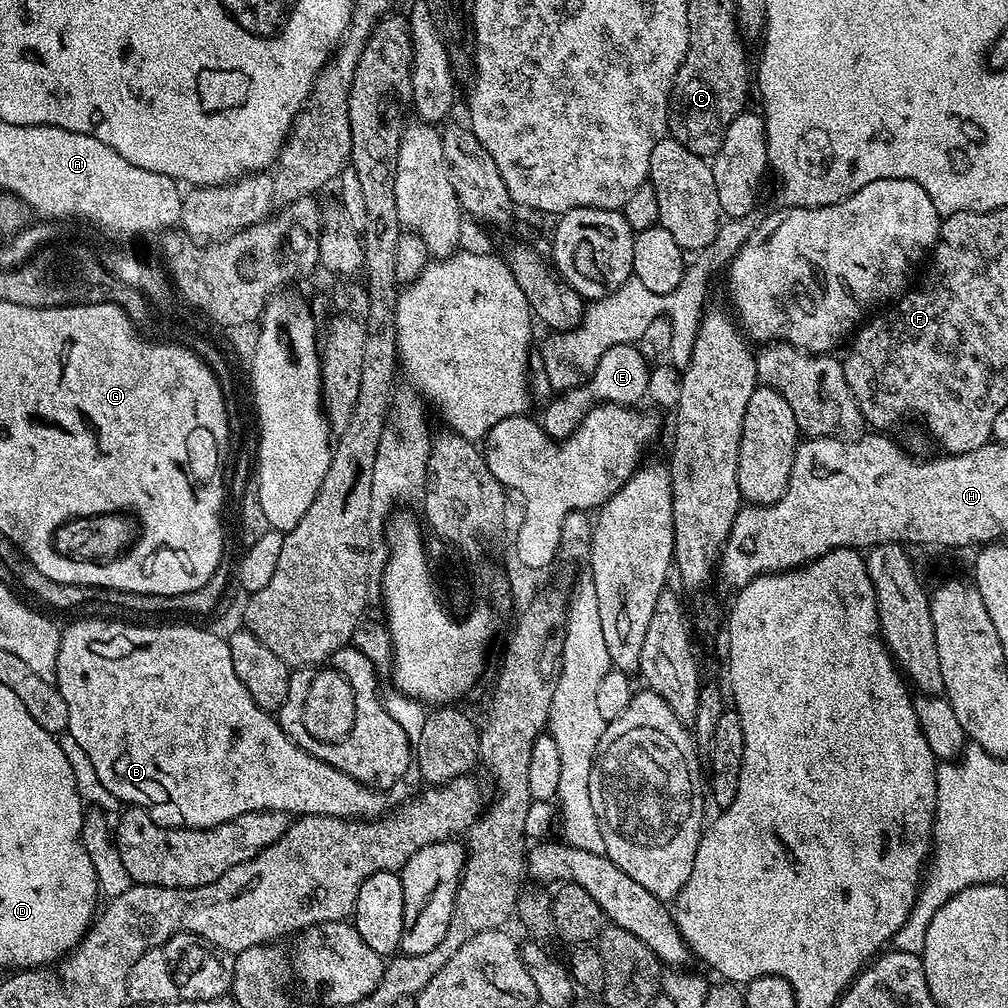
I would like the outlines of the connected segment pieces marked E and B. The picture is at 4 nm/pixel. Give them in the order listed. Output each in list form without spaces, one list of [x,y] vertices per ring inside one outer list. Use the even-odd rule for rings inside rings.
[[[616,344],[600,356],[595,368],[590,373],[590,384],[582,384],[561,391],[555,395],[540,416],[540,423],[547,434],[554,439],[563,440],[575,432],[580,422],[595,402],[634,406],[644,400],[651,380],[649,361],[641,354],[639,347],[633,344]]]
[[[81,618],[76,620],[69,628],[65,627],[60,633],[60,645],[58,646],[58,666],[56,667],[56,679],[54,681],[59,688],[62,698],[66,698],[66,711],[69,712],[67,735],[74,738],[74,742],[78,742],[78,746],[82,746],[82,750],[86,750],[90,763],[94,765],[94,770],[98,773],[98,782],[102,782],[102,786],[106,786],[106,790],[110,790],[110,794],[114,794],[121,802],[128,806],[153,806],[152,804],[164,804],[169,800],[176,807],[176,812],[181,816],[183,823],[190,828],[213,828],[222,822],[230,822],[234,818],[238,818],[242,814],[250,814],[251,812],[287,812],[293,817],[298,816],[333,816],[334,818],[346,818],[347,820],[375,820],[385,815],[383,791],[377,790],[367,784],[358,782],[354,778],[350,778],[350,774],[346,774],[342,770],[338,770],[334,766],[330,766],[326,762],[322,762],[318,758],[311,756],[304,748],[297,746],[290,739],[283,728],[280,727],[280,721],[273,713],[262,710],[258,706],[258,702],[254,702],[254,698],[250,698],[250,690],[246,690],[246,686],[242,686],[238,674],[234,674],[234,662],[230,658],[230,646],[227,639],[223,635],[219,636],[216,632],[207,632],[204,628],[195,628],[192,624],[164,624],[161,628],[143,628],[140,624],[123,624],[120,618]]]

